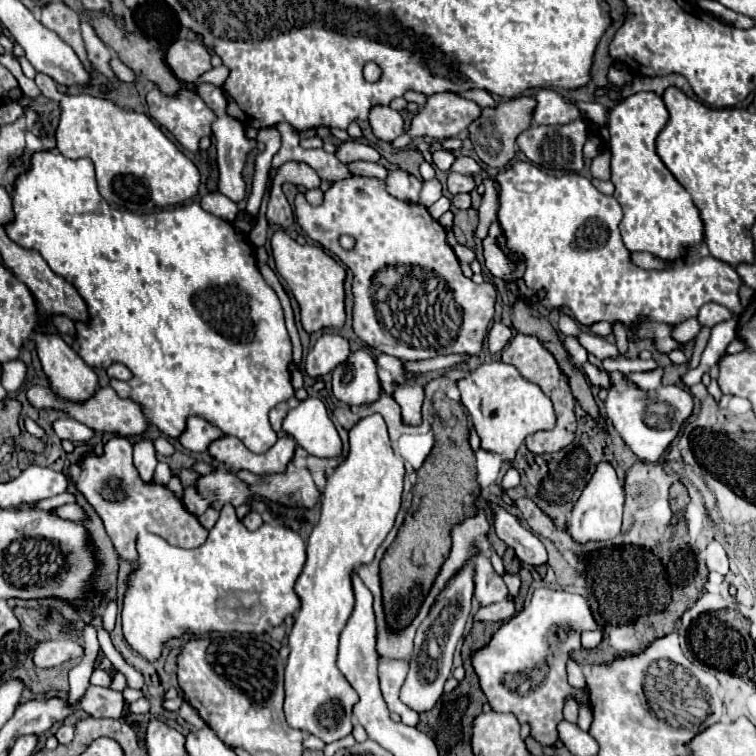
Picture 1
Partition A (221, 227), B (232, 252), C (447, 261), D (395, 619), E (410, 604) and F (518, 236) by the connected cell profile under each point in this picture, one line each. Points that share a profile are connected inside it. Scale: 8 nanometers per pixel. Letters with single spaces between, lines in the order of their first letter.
A B
C
D E
F

